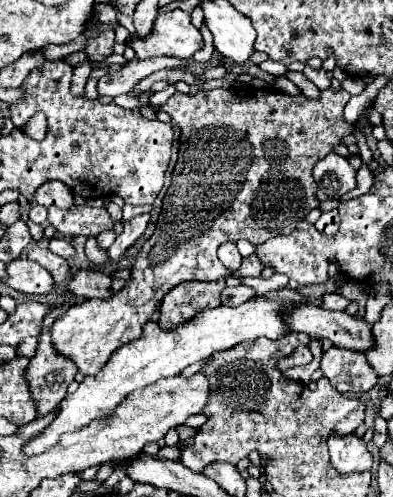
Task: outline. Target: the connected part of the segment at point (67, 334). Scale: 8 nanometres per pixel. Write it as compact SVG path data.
M229 87L229 89L213 89L213 91L199 91L195 95L187 95L187 93L173 93L163 105L161 105L161 111L169 113L169 117L177 123L177 127L181 127L181 137L179 137L179 157L177 157L177 163L175 163L175 169L173 169L173 175L171 175L171 185L165 193L165 199L163 199L163 211L157 219L157 229L155 233L151 235L149 241L145 241L145 245L141 247L137 259L135 259L135 265L133 265L133 271L131 271L131 279L125 283L125 287L115 293L113 297L109 299L89 299L89 301L83 301L81 305L71 305L63 315L59 315L55 319L55 323L51 325L51 339L53 339L53 345L55 345L55 351L67 359L71 359L75 365L77 365L77 371L81 375L95 375L101 371L101 367L109 361L111 353L115 349L119 349L121 345L129 343L129 341L135 341L139 339L141 335L141 329L143 329L143 323L151 319L155 307L159 305L159 301L179 283L183 281L191 281L191 279L197 279L197 281L215 281L215 279L221 279L231 274L231 271L225 268L219 259L217 259L217 249L221 243L227 243L227 241L239 241L239 239L249 239L253 245L259 245L259 243L265 243L267 239L271 237L277 237L277 235L287 235L295 229L295 225L299 221L303 221L307 217L307 213L319 205L317 197L315 197L315 181L311 177L311 169L313 165L323 159L325 155L331 153L331 149L335 145L339 145L341 137L343 135L349 135L353 125L349 125L345 119L343 119L343 107L345 103L349 101L349 93L347 91L333 91L333 89L325 89L321 93L319 99L307 99L305 95L287 95L287 93L279 93L277 89L273 87L267 87L267 89L255 89L255 87Z

